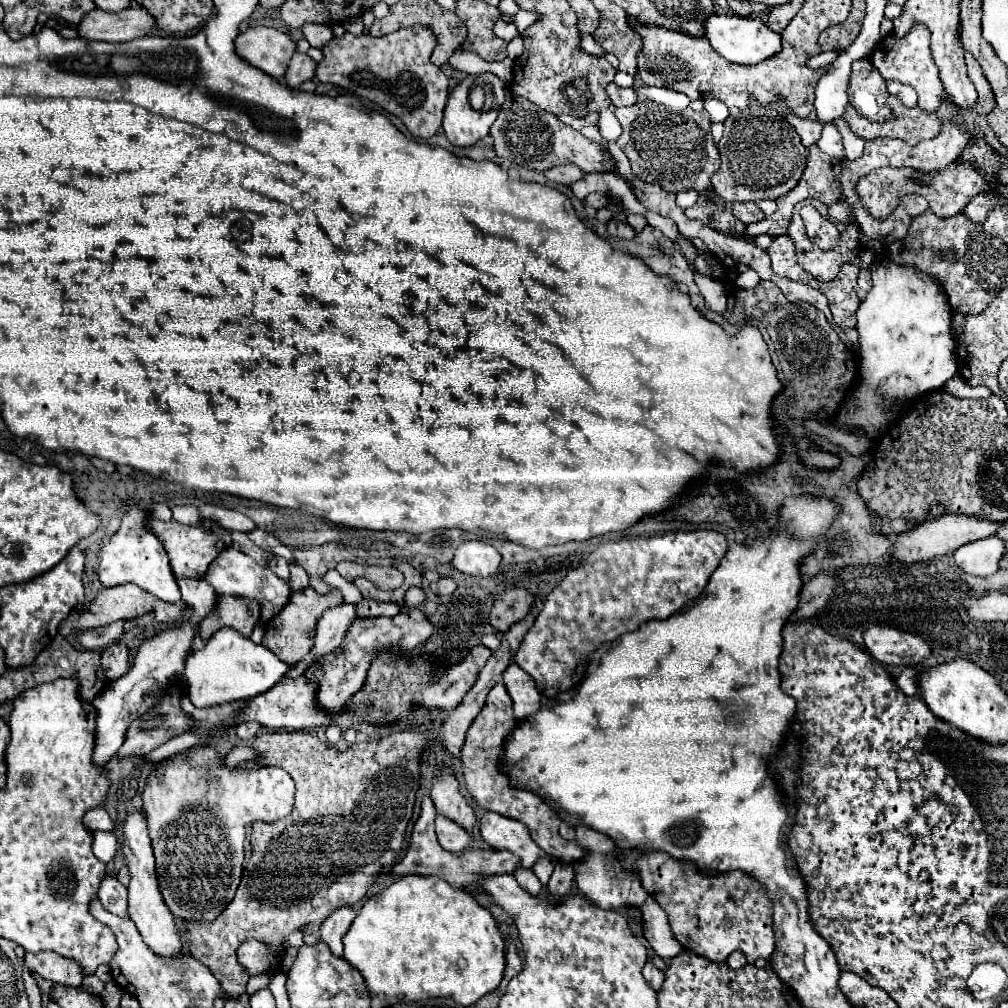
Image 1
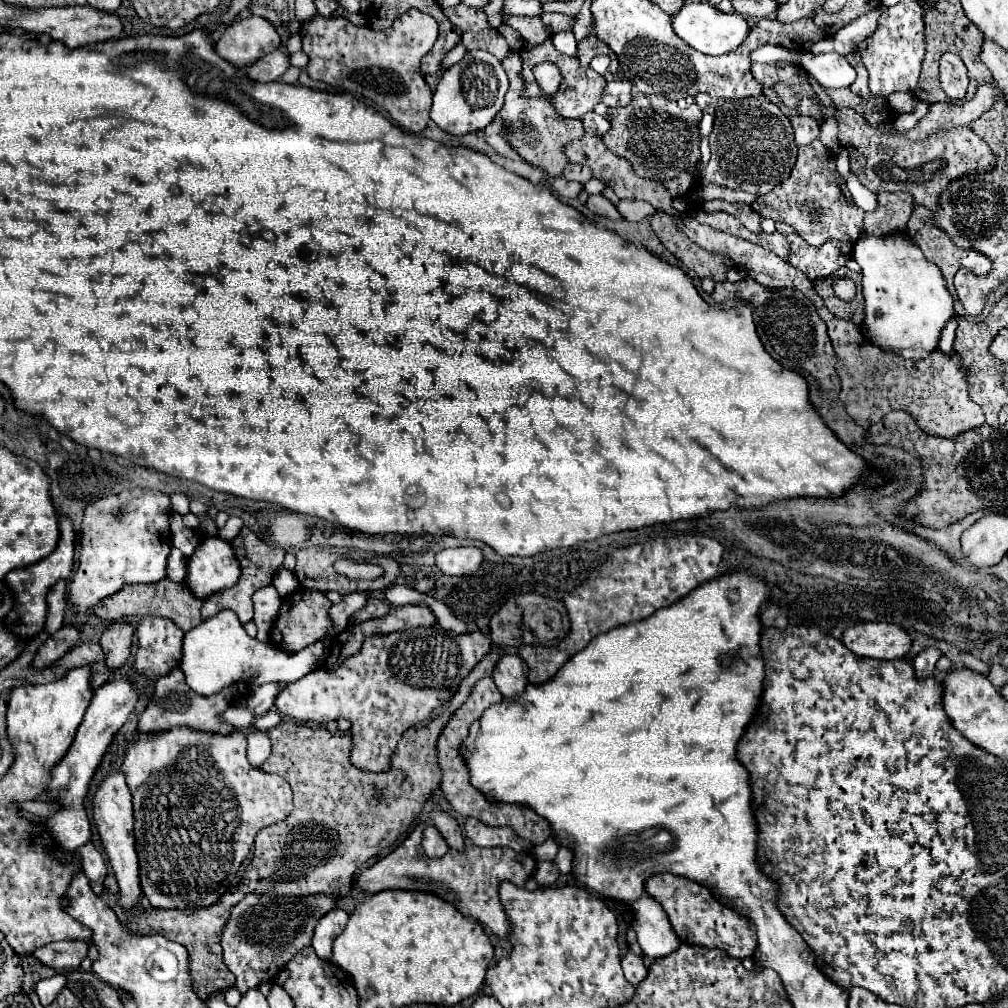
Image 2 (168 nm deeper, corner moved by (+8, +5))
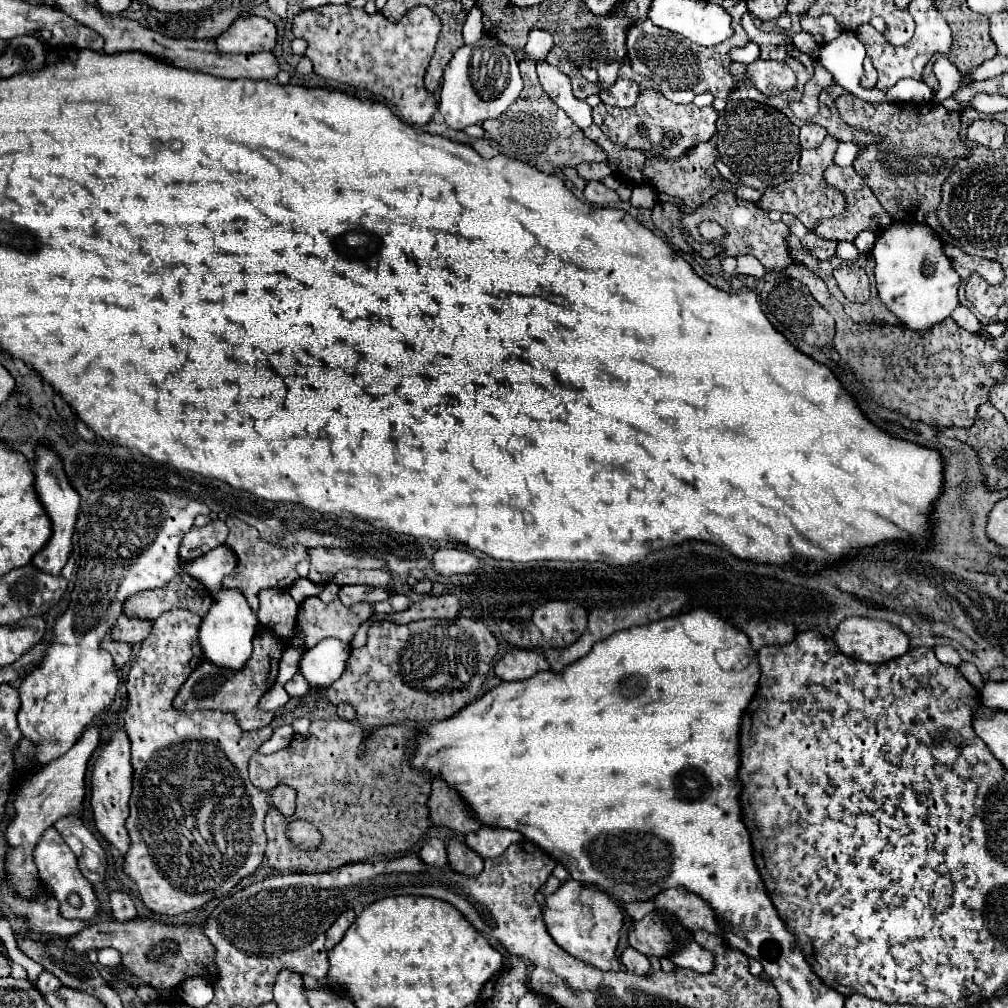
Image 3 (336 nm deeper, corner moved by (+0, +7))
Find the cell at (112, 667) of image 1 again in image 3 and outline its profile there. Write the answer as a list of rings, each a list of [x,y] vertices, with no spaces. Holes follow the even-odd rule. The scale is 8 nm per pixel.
[[[121,615],[117,625],[111,629],[111,637],[115,641],[125,641],[125,643],[131,643],[131,645],[139,645],[149,633],[151,633],[151,621],[145,621],[145,619],[137,619],[137,617],[127,617],[127,615]]]

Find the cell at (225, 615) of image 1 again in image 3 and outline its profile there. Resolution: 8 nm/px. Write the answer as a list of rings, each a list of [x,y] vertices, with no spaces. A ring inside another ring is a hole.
[[[227,517],[227,527],[231,533],[229,533],[225,545],[229,549],[233,549],[233,553],[237,555],[237,567],[227,579],[223,579],[223,585],[229,589],[233,589],[233,587],[241,589],[243,595],[247,597],[247,603],[253,607],[253,611],[257,611],[259,609],[257,593],[261,589],[269,589],[269,587],[289,589],[295,583],[295,579],[299,579],[295,565],[307,557],[307,547],[303,547],[303,545],[291,545],[291,547],[271,545],[271,543],[263,541],[253,527],[249,527],[247,523],[243,523],[237,517]]]

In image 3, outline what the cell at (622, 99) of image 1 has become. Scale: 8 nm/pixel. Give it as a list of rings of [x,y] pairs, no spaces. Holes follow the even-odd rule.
[[[617,79],[611,89],[599,93],[601,101],[613,107],[631,107],[637,95],[639,95],[639,85],[629,79]]]

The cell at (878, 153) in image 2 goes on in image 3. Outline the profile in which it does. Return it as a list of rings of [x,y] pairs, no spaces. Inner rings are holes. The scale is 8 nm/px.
[[[853,93],[837,95],[835,105],[847,125],[883,137],[877,145],[861,147],[861,155],[853,163],[877,201],[895,221],[925,221],[927,213],[935,211],[939,205],[941,185],[949,177],[951,167],[955,167],[959,155],[967,155],[959,139],[959,113],[947,111],[937,101],[869,103]]]

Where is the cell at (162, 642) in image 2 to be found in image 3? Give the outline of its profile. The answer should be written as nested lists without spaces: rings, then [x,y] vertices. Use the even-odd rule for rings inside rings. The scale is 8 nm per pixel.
[[[171,609],[153,621],[153,629],[149,637],[139,645],[139,651],[135,653],[127,675],[125,729],[115,731],[111,739],[101,747],[91,771],[91,809],[99,833],[123,853],[127,851],[129,831],[131,845],[129,851],[123,855],[123,871],[131,881],[135,881],[143,903],[153,913],[171,917],[187,913],[191,909],[199,909],[207,901],[227,895],[241,879],[255,873],[265,853],[267,837],[263,831],[263,819],[271,805],[277,807],[281,813],[295,813],[293,789],[277,787],[273,793],[263,793],[249,781],[247,775],[247,763],[251,755],[257,753],[259,747],[273,735],[273,727],[265,727],[259,731],[243,731],[237,723],[235,713],[185,713],[173,709],[173,697],[177,695],[179,687],[187,681],[199,661],[205,659],[197,635],[199,625],[201,617],[197,613],[191,613],[189,609]]]

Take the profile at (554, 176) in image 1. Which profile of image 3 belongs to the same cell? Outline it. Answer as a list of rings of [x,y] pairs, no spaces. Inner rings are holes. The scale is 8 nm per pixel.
[[[583,163],[577,165],[577,171],[585,181],[601,181],[603,177],[611,175],[611,167],[607,163]]]

